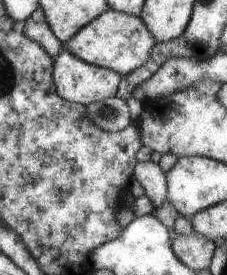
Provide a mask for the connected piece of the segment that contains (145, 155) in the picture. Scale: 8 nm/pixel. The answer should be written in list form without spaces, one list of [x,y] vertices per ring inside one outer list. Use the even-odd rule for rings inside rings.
[[[144,145],[144,149],[140,149],[140,163],[134,169],[134,178],[142,184],[146,190],[145,195],[151,199],[156,209],[167,200],[167,177],[159,164],[150,160],[152,153],[148,146]]]

